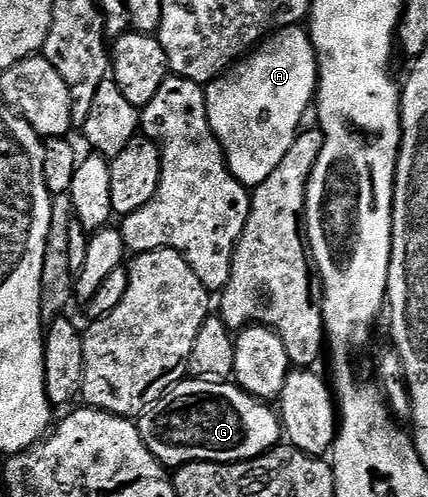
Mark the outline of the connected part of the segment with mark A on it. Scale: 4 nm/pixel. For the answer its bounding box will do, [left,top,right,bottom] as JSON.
[205,24,318,186]

